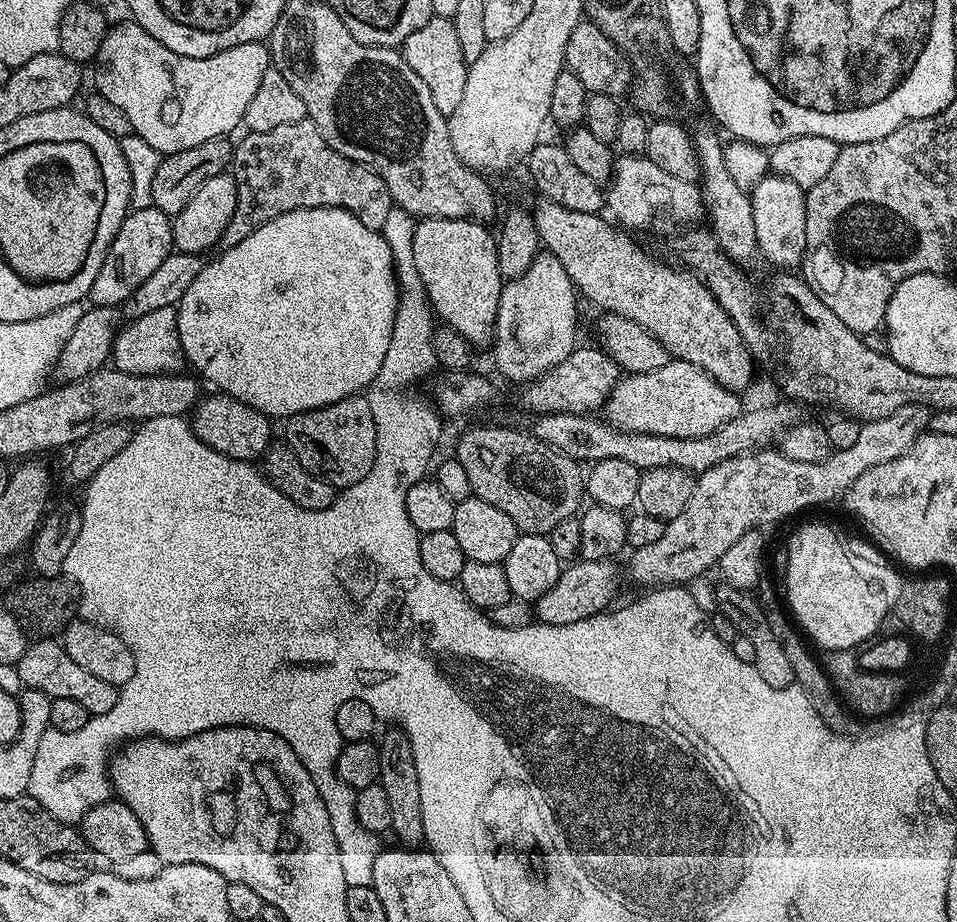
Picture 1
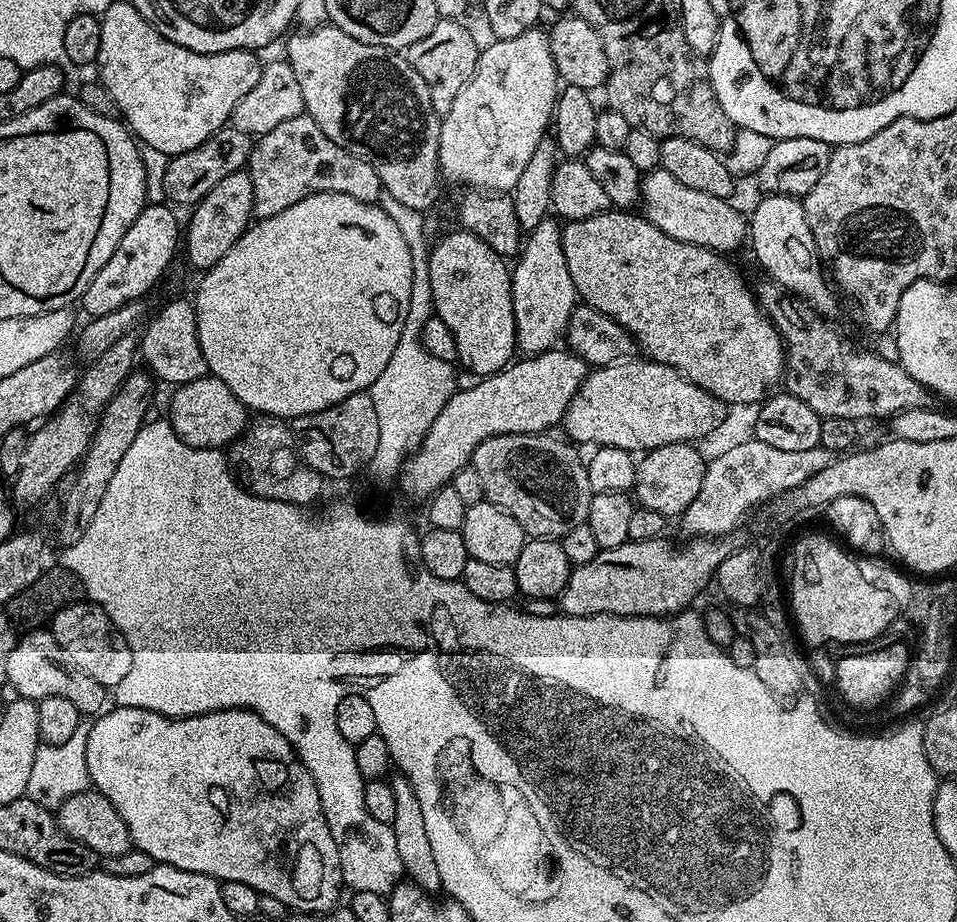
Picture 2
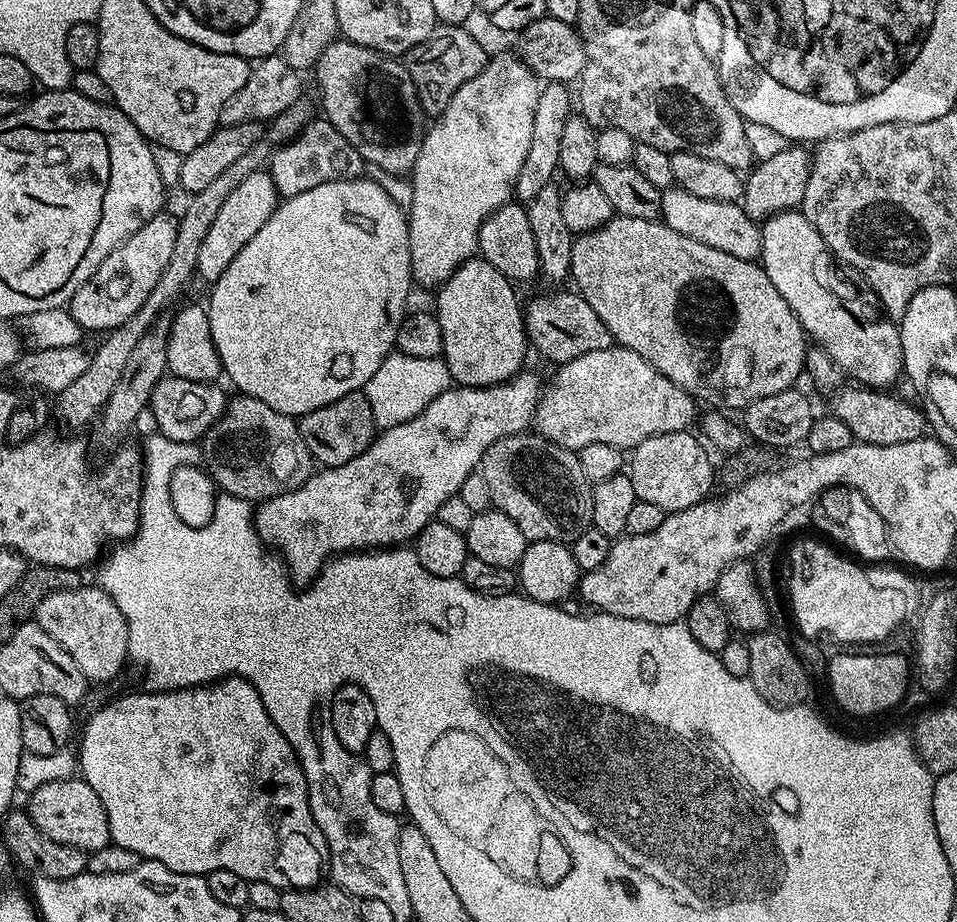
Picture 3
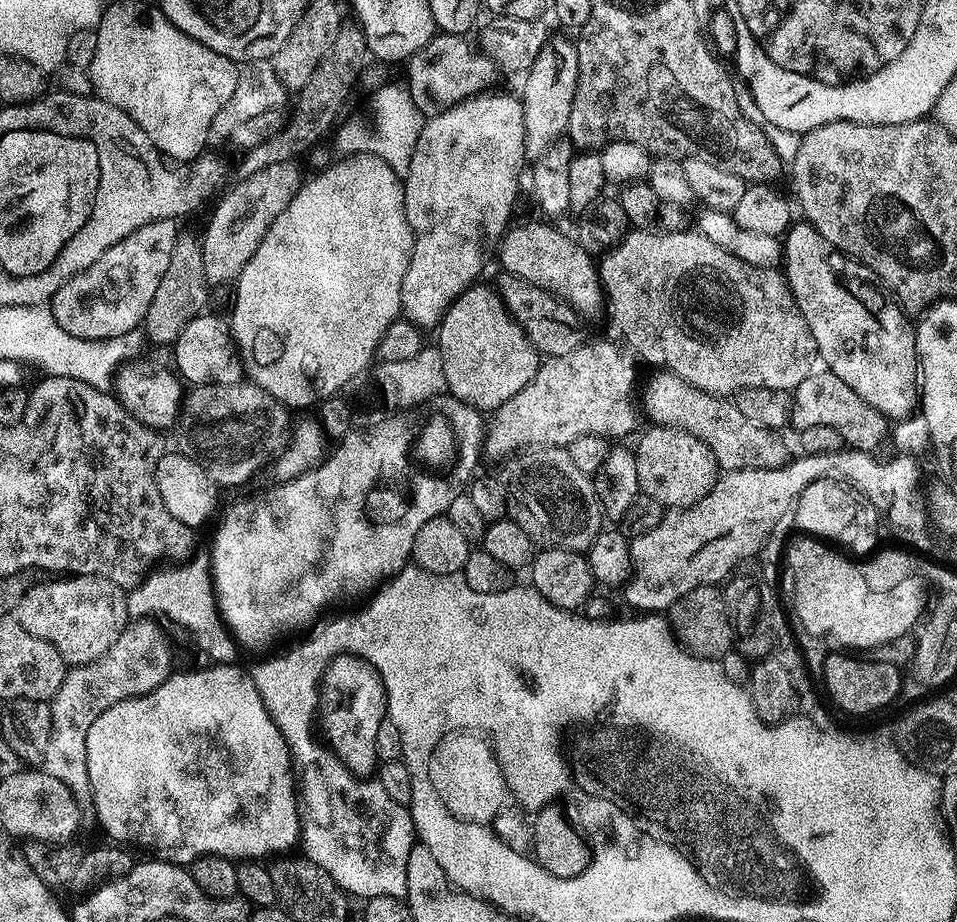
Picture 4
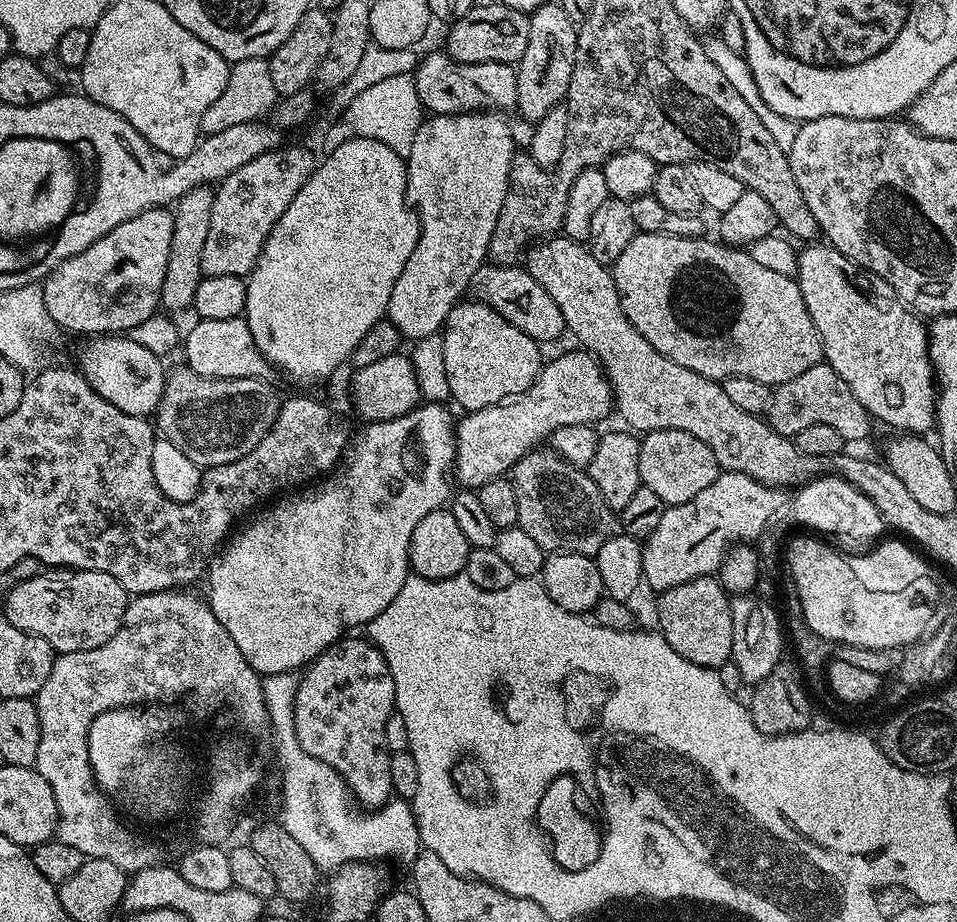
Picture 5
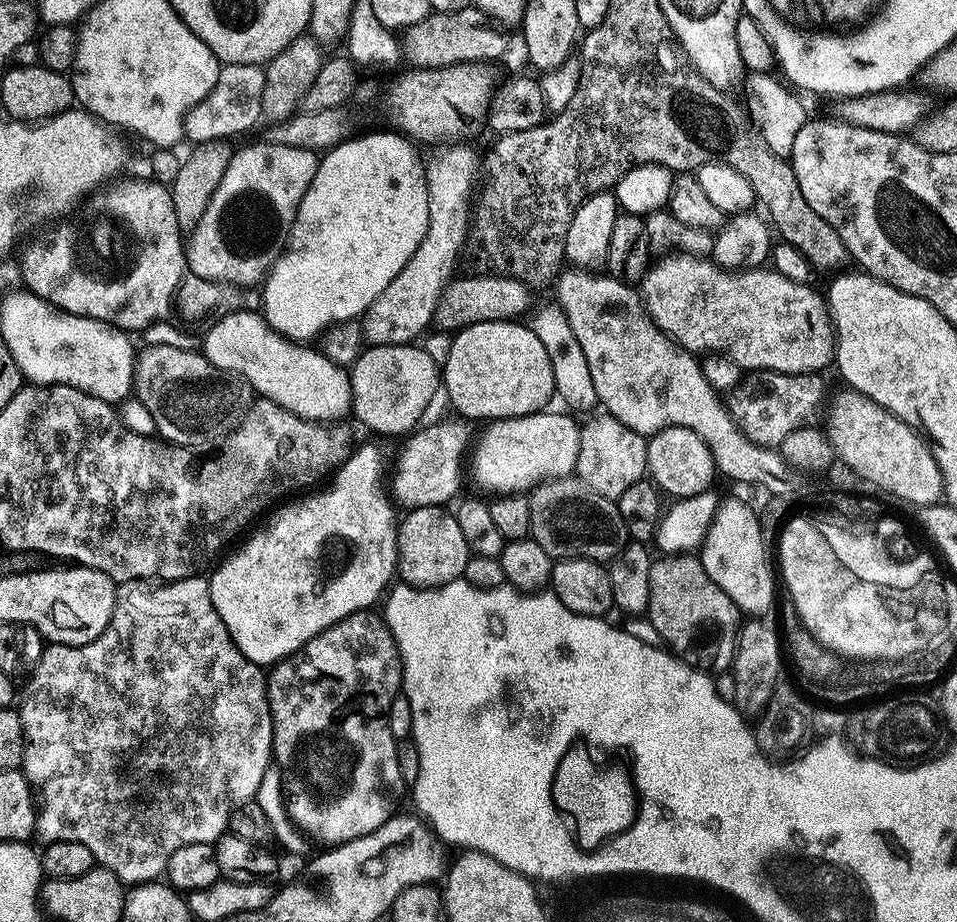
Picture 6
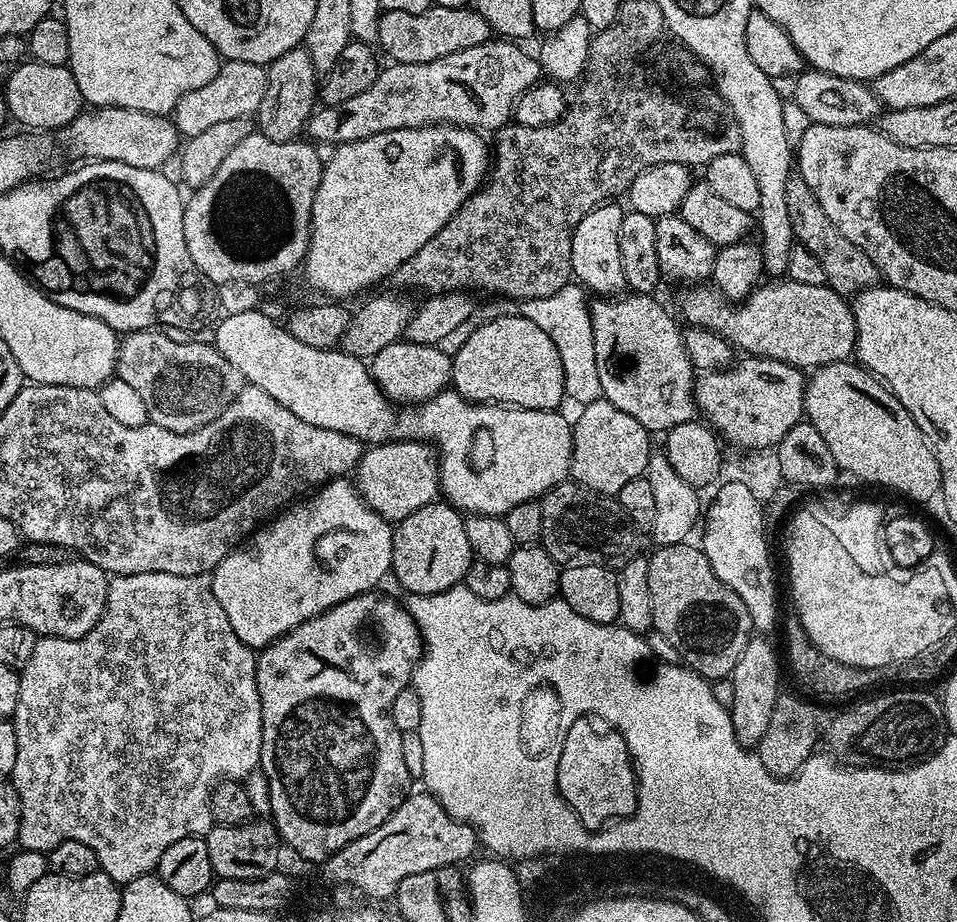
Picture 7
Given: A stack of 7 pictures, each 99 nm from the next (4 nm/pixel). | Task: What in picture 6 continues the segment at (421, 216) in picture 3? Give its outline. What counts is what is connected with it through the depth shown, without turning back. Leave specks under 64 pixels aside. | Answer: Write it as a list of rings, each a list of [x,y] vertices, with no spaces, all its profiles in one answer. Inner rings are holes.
[[[464,142],[437,147],[440,149],[426,160],[423,173],[428,183],[428,229],[410,262],[402,266],[394,282],[390,282],[390,286],[386,286],[386,290],[382,290],[382,294],[378,294],[364,311],[362,331],[373,345],[419,341],[435,321],[438,302],[457,275],[456,263],[460,260],[464,243],[467,240],[469,243],[470,225],[474,220],[472,191],[475,188],[477,191],[476,175],[482,172],[481,157],[479,160],[474,149],[460,143]]]

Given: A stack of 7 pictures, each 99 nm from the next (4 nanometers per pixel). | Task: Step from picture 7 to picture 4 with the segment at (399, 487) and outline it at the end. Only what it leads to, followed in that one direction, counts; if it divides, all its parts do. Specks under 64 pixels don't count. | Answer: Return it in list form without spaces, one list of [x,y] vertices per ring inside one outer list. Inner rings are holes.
[[[596,340],[593,344],[592,341],[585,342],[578,346],[578,350],[570,350],[570,354],[547,357],[534,378],[530,378],[530,382],[526,382],[526,386],[522,386],[522,390],[518,390],[514,398],[495,409],[496,418],[487,427],[483,451],[487,455],[489,452],[492,456],[507,458],[513,452],[529,446],[558,448],[587,436],[613,438],[612,436],[628,436],[632,431],[635,433],[636,400],[632,395],[636,392],[637,361],[619,343],[616,344],[611,344],[608,340]]]

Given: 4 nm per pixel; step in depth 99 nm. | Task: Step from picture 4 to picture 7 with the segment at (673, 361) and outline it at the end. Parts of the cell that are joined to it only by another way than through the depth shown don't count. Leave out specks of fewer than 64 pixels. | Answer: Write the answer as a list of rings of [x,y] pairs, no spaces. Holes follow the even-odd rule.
[[[776,278],[773,284],[761,283],[753,288],[745,300],[733,306],[712,286],[688,286],[680,296],[679,315],[688,319],[689,325],[697,328],[708,328],[723,336],[729,344],[740,348],[749,357],[768,356],[772,360],[784,360],[801,370],[815,370],[821,364],[829,364],[835,360],[847,360],[853,355],[856,346],[856,323],[851,303],[829,288],[827,284],[806,286],[802,282],[794,282],[787,278]]]

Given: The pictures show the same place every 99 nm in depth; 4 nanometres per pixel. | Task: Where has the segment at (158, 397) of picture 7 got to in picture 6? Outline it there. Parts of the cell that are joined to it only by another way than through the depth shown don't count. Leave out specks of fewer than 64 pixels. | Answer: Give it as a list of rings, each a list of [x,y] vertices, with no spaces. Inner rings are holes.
[[[147,345],[144,350],[139,353],[136,364],[134,396],[140,399],[141,406],[148,411],[153,426],[170,443],[181,444],[184,448],[212,450],[244,423],[254,404],[254,389],[244,377],[223,372],[207,360],[200,350],[178,349],[168,345]]]

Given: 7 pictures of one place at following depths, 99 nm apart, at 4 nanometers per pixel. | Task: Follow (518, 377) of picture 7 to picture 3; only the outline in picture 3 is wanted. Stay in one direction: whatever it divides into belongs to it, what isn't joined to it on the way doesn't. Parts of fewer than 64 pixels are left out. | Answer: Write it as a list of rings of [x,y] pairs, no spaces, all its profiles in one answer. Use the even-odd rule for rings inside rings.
[[[482,258],[467,260],[447,282],[441,284],[436,296],[434,315],[438,318],[438,326],[442,326],[442,344],[444,346],[443,361],[448,365],[453,381],[466,388],[488,388],[492,384],[503,384],[512,379],[525,367],[524,351],[529,351],[528,337],[524,331],[524,313],[522,300],[516,297],[517,285],[502,274],[502,270],[494,270],[490,262]]]

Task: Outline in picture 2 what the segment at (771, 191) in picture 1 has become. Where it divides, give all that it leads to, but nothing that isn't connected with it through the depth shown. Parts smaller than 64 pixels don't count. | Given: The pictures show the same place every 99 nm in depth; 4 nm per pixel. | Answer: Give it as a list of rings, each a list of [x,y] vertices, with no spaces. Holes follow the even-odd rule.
[[[768,194],[763,198],[765,200],[753,210],[752,216],[750,212],[750,248],[752,244],[757,262],[768,271],[768,276],[772,279],[769,281],[806,301],[822,316],[831,317],[831,312],[836,308],[837,293],[828,289],[829,277],[812,237],[803,203],[795,196]]]

